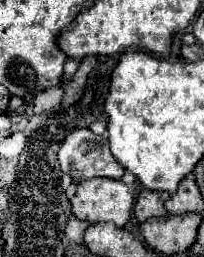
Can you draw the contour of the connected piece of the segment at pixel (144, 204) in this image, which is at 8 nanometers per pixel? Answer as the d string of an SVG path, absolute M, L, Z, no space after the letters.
M143 190L137 198L137 204L135 204L135 216L137 216L137 222L143 224L147 222L149 218L161 218L161 216L167 216L165 212L165 200L169 198L169 194L157 194L157 192L149 192L149 190Z

